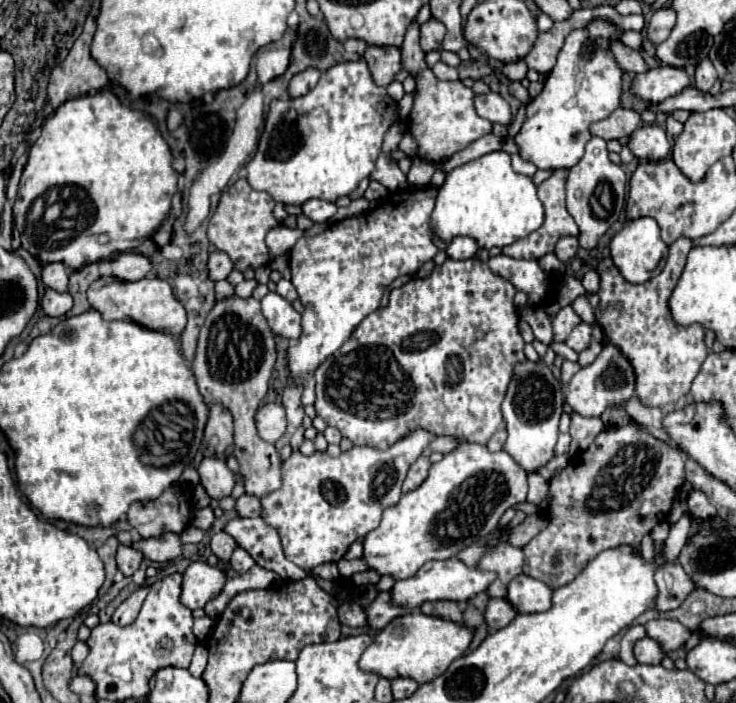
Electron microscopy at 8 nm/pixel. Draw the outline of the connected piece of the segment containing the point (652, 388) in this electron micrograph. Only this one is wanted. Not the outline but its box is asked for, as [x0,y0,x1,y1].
[594,238,708,406]

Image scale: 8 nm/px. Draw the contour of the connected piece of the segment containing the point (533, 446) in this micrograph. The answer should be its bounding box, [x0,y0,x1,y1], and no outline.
[502,360,564,472]

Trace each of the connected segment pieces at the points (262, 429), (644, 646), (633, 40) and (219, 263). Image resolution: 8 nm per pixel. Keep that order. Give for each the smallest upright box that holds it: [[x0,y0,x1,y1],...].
[[256,404,286,442],[634,636,666,664],[622,32,644,52],[208,250,234,282]]

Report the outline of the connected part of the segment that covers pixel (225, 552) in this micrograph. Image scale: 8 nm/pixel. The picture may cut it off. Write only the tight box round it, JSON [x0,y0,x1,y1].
[210,530,238,562]

